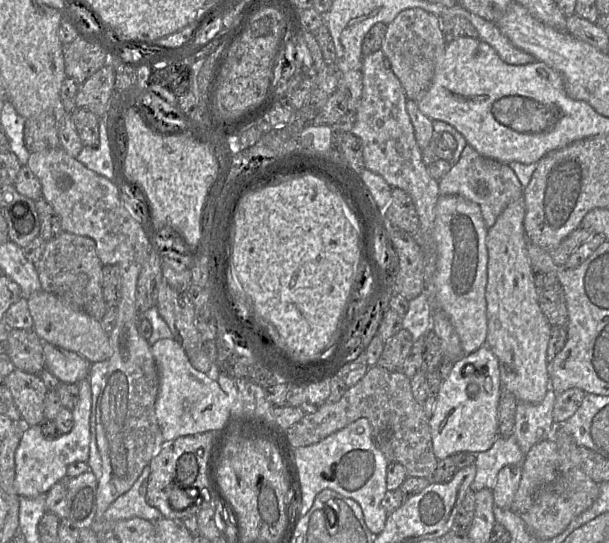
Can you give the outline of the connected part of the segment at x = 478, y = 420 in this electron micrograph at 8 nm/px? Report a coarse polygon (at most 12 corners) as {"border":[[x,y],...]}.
{"border":[[488,346],[443,379],[429,427],[438,460],[499,437],[499,362]]}

